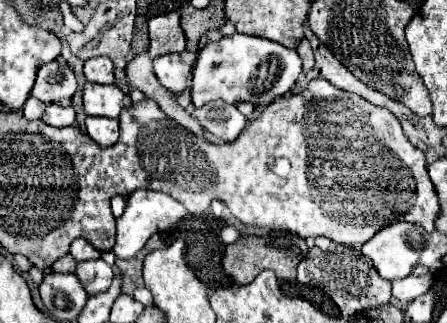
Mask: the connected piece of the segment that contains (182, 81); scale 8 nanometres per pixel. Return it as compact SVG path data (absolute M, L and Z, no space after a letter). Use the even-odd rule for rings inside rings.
M164 55L154 59L154 73L158 81L172 93L180 93L190 85L192 65L184 63L180 55Z

